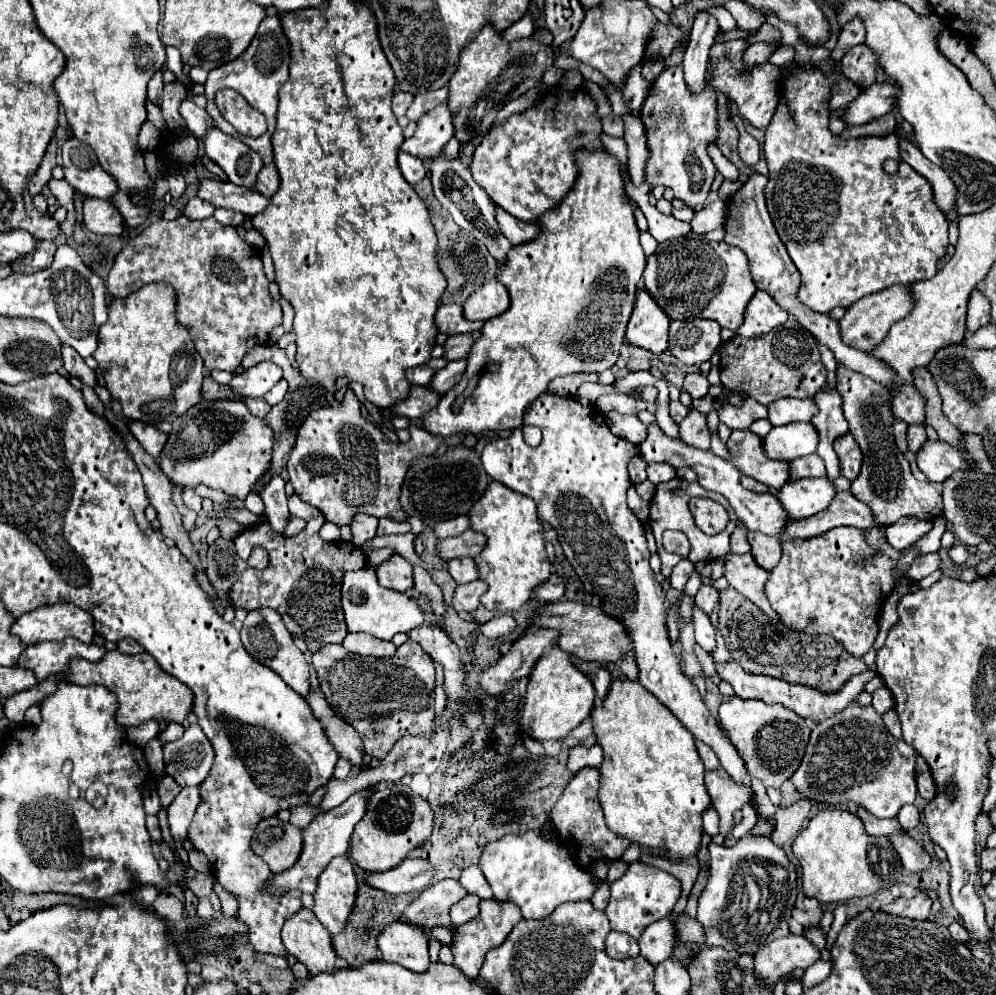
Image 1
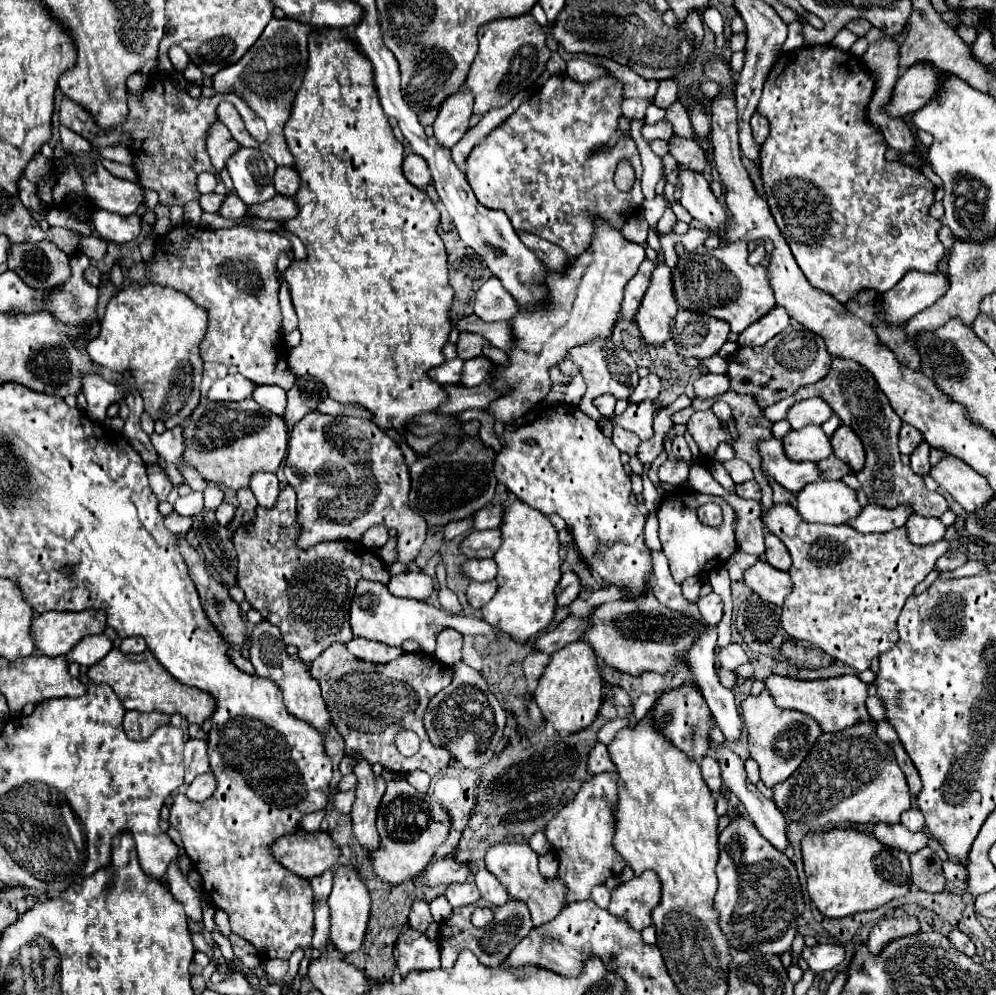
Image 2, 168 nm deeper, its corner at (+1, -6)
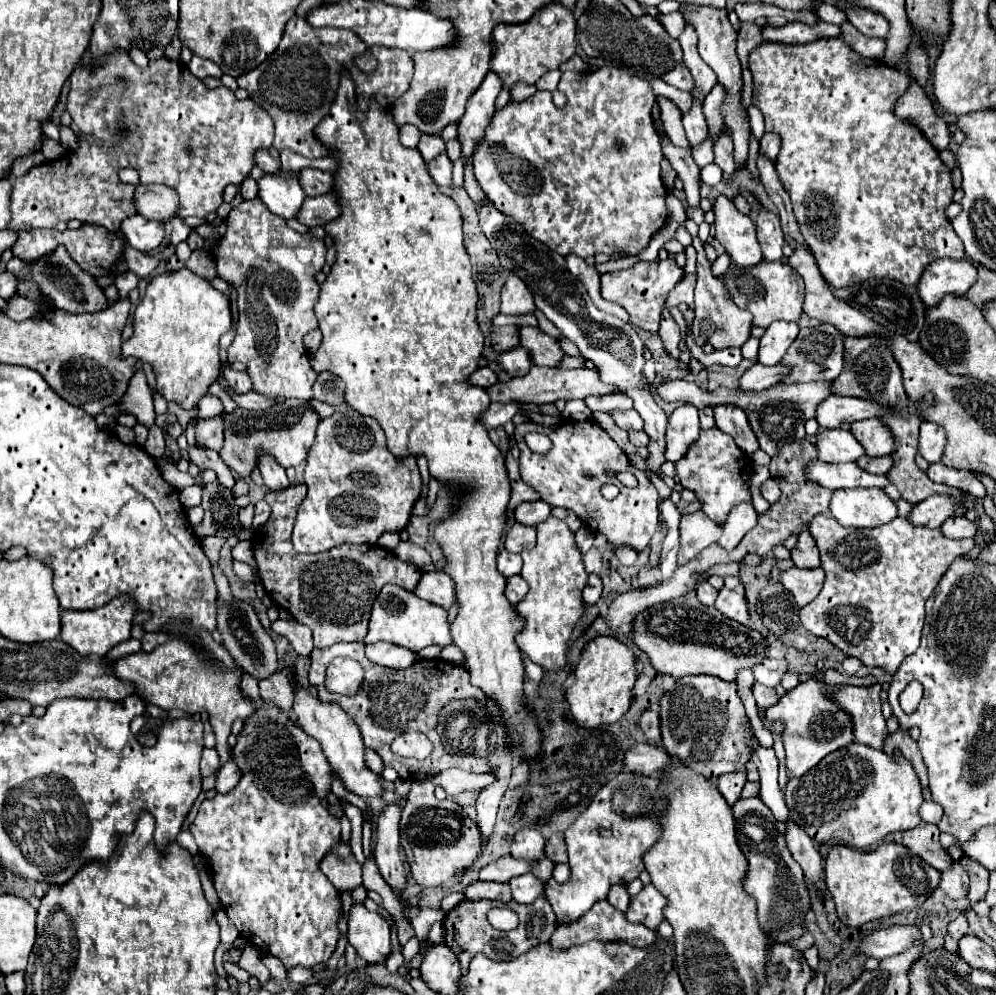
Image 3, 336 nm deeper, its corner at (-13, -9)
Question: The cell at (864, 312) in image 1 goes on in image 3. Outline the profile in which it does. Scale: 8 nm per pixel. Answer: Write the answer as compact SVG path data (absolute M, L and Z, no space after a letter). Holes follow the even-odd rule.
M934 260L922 274L918 292L926 306L938 304L946 294L966 294L976 282L976 264L962 260Z

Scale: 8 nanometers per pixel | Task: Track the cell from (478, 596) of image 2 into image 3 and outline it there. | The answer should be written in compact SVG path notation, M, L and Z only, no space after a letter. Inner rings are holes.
M512 576L508 578L508 584L506 584L506 598L510 600L510 604L518 604L528 590L530 588L526 586L526 580L522 580L522 576Z

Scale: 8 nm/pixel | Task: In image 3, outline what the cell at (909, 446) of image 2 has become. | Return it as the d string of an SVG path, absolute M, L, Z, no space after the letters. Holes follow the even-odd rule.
M924 420L920 426L920 444L918 444L920 454L930 464L940 462L944 454L944 446L946 446L946 430L934 422Z

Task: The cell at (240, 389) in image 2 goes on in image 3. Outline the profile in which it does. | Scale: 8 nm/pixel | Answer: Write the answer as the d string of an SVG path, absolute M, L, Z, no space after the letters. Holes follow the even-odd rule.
M230 364L224 366L224 376L228 380L228 384L236 390L236 392L250 392L252 384L250 384L250 376L246 372L236 372L232 370Z

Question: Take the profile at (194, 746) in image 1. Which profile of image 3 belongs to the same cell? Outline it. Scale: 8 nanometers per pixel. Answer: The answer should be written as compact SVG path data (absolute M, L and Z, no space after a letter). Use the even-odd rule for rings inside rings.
M204 748L204 754L202 754L202 762L200 762L200 770L202 770L202 776L210 776L218 770L220 766L220 758L218 758L218 752L214 748Z

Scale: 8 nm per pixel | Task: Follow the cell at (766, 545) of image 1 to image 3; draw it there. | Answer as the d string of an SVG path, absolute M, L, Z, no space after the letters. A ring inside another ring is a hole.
M804 530L798 536L798 544L792 550L792 560L798 568L818 568L820 566L820 556L818 556L818 546L814 544L814 538L810 536L808 530Z

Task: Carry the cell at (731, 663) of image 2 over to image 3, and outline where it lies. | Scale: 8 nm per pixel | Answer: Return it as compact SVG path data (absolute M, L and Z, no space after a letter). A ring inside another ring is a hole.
M766 658L762 664L752 668L756 682L776 688L782 682L782 676L788 672L788 662L784 658Z

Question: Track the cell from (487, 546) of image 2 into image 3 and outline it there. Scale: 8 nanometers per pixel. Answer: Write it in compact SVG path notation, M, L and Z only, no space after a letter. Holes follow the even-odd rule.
M514 522L514 526L506 534L504 548L508 552L524 552L524 550L534 548L534 540L536 540L536 528L534 526Z

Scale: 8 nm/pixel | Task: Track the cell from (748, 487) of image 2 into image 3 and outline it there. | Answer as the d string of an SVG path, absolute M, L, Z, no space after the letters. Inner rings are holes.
M768 478L762 486L760 486L760 490L762 490L762 496L770 502L770 504L774 504L778 498L780 498L780 488L778 488L778 484L772 480L772 478Z

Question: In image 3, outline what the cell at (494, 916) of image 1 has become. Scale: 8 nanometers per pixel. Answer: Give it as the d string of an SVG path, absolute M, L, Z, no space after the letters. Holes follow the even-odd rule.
M540 896L536 902L532 904L518 904L518 902L510 902L506 904L510 910L514 910L518 916L520 916L520 924L518 928L510 930L510 932L502 932L502 930L496 930L490 926L486 914L490 908L496 908L498 902L488 902L488 900L464 900L460 902L456 908L452 908L446 918L444 918L444 944L448 944L452 948L452 952L456 954L460 966L462 966L462 974L468 972L468 964L470 964L470 958L474 958L478 952L486 954L490 960L494 962L504 962L504 960L514 960L518 958L520 954L528 952L530 948L542 944L542 942L548 942L554 928L558 926L556 922L556 916L552 912L552 906L550 902Z

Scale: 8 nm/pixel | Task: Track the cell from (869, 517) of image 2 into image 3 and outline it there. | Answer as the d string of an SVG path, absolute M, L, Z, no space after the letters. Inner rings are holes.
M934 494L934 496L918 502L908 518L910 518L912 524L918 524L918 526L940 528L944 524L944 520L948 520L950 516L954 516L954 508L960 506L964 510L966 502L976 502L976 496L962 494L956 500L952 496L938 496L938 494Z

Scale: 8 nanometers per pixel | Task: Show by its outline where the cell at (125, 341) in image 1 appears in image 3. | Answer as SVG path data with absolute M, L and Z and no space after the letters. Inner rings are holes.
M180 268L156 276L148 284L144 298L134 310L134 334L122 344L122 356L148 362L154 374L158 374L158 394L190 410L220 374L222 362L218 342L230 326L232 314L228 296L216 290L210 280L188 268Z

